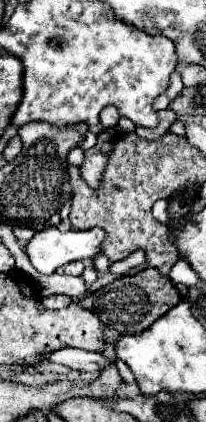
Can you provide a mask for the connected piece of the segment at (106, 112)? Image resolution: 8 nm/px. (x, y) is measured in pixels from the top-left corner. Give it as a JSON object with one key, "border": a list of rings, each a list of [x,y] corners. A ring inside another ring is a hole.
{"border":[[[106,107],[106,109],[102,109],[102,113],[100,113],[100,123],[102,123],[106,129],[116,127],[116,125],[118,125],[118,119],[120,119],[120,115],[118,115],[118,109],[114,109],[114,107]]]}

